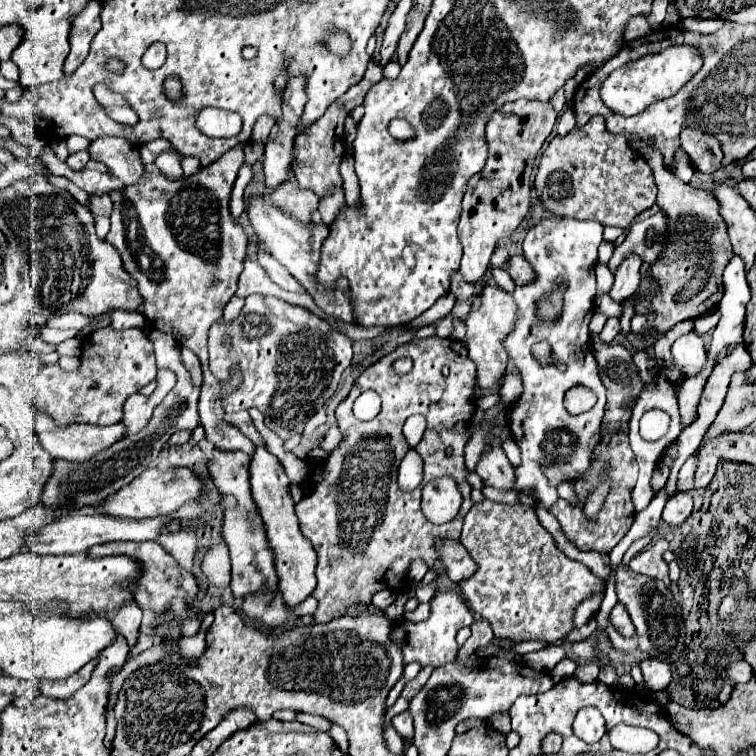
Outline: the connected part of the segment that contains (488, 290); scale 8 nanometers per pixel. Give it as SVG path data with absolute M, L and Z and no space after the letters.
M486 285L480 293L480 299L482 299L482 307L470 311L466 319L464 345L470 353L470 359L478 365L476 387L480 389L480 397L486 397L500 391L500 379L506 373L508 355L506 349L502 347L502 339L506 339L506 335L510 335L510 327L514 327L514 299L510 293L494 285Z

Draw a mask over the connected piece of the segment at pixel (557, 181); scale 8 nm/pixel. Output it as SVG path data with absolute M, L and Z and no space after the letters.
M592 117L582 129L572 129L566 137L550 141L540 159L534 187L538 199L552 215L594 219L622 229L656 203L658 191L650 165L622 135L610 133L602 117Z

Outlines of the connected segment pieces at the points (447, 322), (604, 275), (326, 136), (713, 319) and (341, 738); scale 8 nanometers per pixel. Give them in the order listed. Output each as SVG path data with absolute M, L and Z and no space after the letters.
M450 312L444 319L440 319L440 321L434 323L437 336L441 338L449 338L451 336L453 330L452 319L452 313Z
M596 265L596 287L598 287L596 299L598 299L600 295L608 293L610 287L612 287L612 283L614 283L614 277L612 277L610 269L608 269L606 265Z
M374 61L368 63L368 69L366 69L366 75L360 83L356 83L354 87L350 87L342 97L338 97L328 109L326 113L316 119L306 131L302 131L298 137L296 137L296 161L294 161L294 175L296 175L296 181L302 189L310 189L314 191L320 199L330 195L332 189L338 189L342 187L342 177L340 177L340 161L344 157L344 141L340 141L344 137L344 119L346 115L364 103L364 97L368 93L368 89L378 83L382 79L382 67Z
M714 311L712 315L708 315L708 317L698 317L696 321L694 321L694 331L696 333L700 333L700 335L704 335L704 333L708 333L710 329L714 329L716 327L716 323L718 323L718 319L720 319L720 313L718 311Z
M332 725L332 727L330 727L330 731L328 731L328 735L336 741L336 745L340 747L340 751L342 751L342 753L348 753L348 739L346 739L346 731L342 731L342 727Z

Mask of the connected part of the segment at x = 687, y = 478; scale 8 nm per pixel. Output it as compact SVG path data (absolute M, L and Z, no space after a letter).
M690 457L678 473L676 493L686 493L686 491L694 489L694 471L696 471L696 457Z

